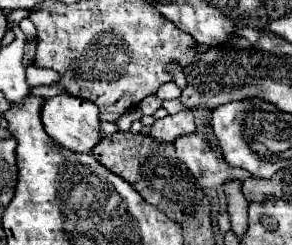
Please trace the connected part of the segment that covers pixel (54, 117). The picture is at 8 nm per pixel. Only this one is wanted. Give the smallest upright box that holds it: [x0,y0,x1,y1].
[42,95,102,151]

